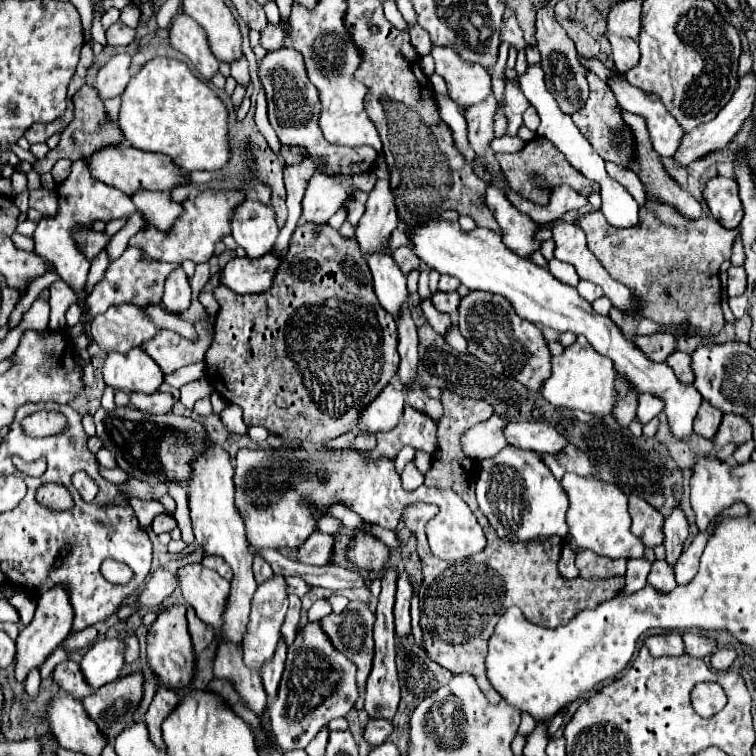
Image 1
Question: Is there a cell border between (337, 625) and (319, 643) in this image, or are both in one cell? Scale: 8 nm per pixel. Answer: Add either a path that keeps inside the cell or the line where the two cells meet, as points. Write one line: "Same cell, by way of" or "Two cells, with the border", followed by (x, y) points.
Two cells, with the border (321, 621), (324, 632), (330, 637), (332, 644), (357, 666), (357, 687), (359, 687), (359, 691)

